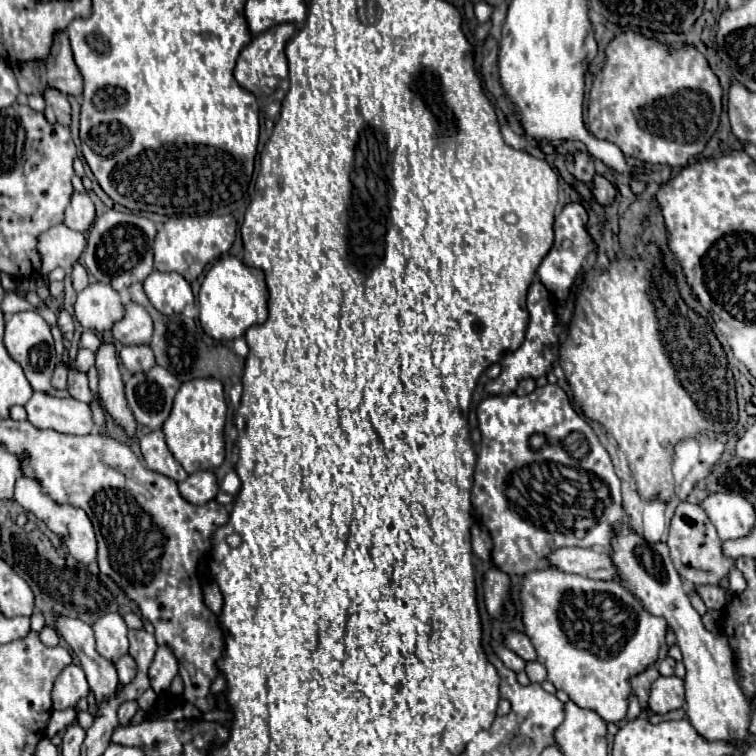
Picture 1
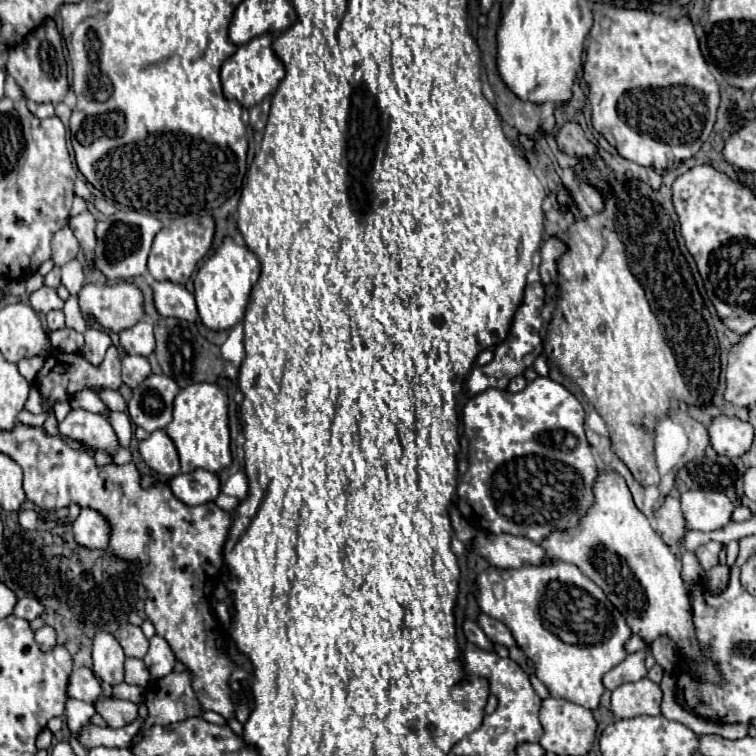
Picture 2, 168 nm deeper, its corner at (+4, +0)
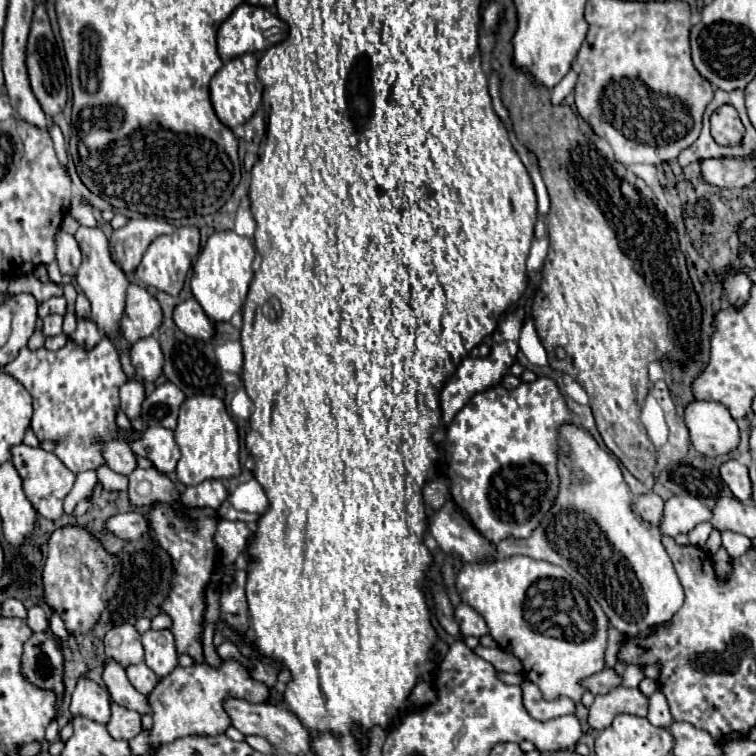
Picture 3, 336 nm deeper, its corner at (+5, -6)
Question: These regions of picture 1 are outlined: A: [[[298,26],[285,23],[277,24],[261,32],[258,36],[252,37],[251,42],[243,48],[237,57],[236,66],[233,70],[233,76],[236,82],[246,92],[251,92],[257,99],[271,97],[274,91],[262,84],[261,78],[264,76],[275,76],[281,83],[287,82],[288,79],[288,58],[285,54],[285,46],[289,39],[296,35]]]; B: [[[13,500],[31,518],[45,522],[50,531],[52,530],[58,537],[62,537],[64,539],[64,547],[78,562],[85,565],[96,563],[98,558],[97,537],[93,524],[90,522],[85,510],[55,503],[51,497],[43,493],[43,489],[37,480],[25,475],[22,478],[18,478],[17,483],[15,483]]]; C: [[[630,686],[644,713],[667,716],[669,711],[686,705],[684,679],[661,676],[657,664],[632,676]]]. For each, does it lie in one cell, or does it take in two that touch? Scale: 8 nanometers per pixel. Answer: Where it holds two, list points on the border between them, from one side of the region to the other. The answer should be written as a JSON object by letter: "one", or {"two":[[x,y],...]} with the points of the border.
{"A":"one","B":"one","C":{"two":[[660,675],[648,689],[647,711]]}}

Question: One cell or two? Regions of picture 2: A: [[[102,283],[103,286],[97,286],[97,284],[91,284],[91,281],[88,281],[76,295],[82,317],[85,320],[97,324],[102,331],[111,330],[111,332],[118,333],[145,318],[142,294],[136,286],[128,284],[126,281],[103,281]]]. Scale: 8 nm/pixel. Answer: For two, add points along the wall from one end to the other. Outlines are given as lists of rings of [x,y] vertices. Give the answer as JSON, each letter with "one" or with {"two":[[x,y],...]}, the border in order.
{"A":"one"}

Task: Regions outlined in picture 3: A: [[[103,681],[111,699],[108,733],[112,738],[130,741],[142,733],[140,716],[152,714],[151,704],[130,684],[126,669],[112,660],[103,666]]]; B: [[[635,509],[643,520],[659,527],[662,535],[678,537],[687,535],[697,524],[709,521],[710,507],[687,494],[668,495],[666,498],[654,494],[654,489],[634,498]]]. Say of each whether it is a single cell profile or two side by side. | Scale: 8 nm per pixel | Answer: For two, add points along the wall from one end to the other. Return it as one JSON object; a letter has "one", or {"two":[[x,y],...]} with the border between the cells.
{"A":{"two":[[111,703],[117,703],[141,714]]},"B":{"two":[[665,498],[663,509],[660,513],[659,527]]}}

